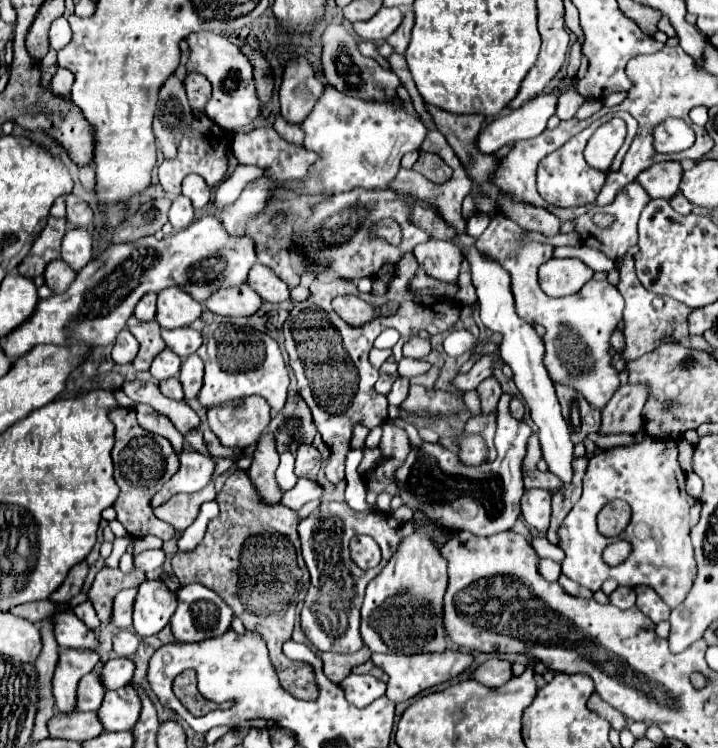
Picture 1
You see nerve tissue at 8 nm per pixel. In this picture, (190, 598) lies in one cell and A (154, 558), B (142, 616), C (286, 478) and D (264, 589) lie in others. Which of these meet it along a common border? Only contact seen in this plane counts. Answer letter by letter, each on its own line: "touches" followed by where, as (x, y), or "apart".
A: apart
B: touches (175, 609)
C: apart
D: touches (212, 591)

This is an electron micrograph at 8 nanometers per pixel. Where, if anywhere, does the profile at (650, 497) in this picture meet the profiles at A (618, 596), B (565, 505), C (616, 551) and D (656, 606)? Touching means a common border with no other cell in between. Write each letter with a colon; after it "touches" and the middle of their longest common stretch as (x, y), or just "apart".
A: touches (626, 585)
B: touches (571, 507)
C: touches (612, 543)
D: touches (656, 593)

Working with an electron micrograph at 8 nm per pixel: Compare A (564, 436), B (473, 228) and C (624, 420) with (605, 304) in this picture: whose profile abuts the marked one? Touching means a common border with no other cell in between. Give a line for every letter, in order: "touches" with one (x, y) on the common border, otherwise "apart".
A: touches (509, 283)
B: touches (487, 222)
C: touches (610, 398)

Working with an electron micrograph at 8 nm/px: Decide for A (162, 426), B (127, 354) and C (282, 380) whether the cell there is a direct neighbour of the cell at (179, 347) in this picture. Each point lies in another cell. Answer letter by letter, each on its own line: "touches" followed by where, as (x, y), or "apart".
A: apart
B: apart
C: touches (201, 340)

